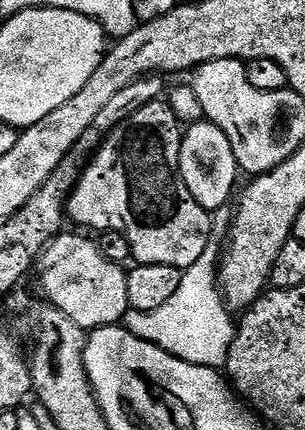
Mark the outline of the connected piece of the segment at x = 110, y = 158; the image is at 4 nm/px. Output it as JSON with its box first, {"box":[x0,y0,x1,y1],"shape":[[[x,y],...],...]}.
{"box":[65,100,213,271],"shape":[[[160,100],[153,104],[145,104],[145,108],[133,112],[133,116],[129,116],[129,120],[122,122],[118,130],[104,137],[103,141],[99,143],[99,149],[94,151],[93,157],[84,165],[79,180],[67,199],[65,214],[70,221],[72,218],[73,221],[80,222],[81,225],[95,230],[94,232],[115,230],[118,234],[123,234],[125,240],[129,240],[132,259],[140,266],[145,264],[169,264],[173,268],[185,271],[193,264],[197,264],[197,260],[201,260],[205,248],[212,245],[213,218],[209,211],[201,208],[201,204],[197,204],[197,200],[193,200],[193,192],[189,192],[189,188],[185,188],[185,180],[179,171],[179,157],[181,156],[181,144],[183,143],[185,130],[179,121],[178,113],[174,109],[170,110],[165,103],[166,101]]]}

